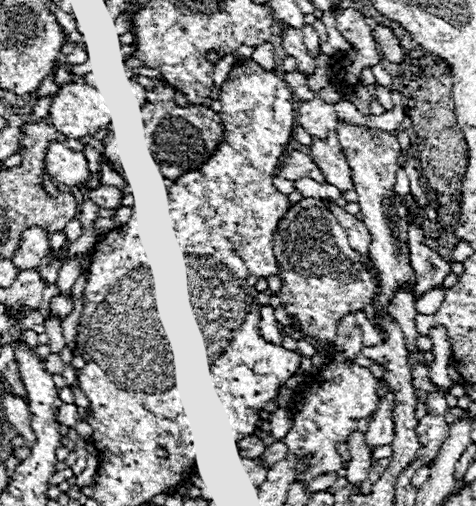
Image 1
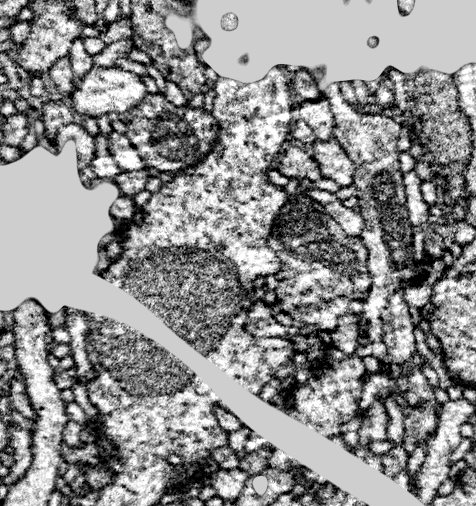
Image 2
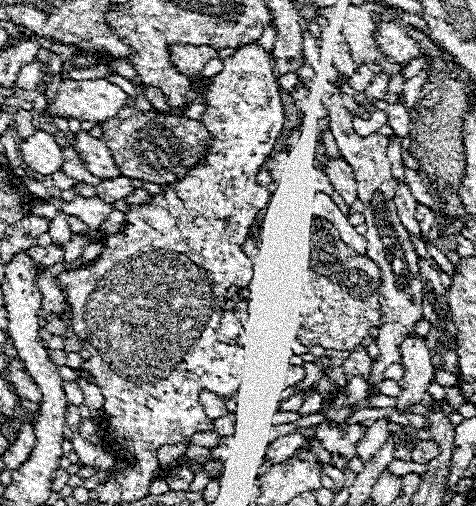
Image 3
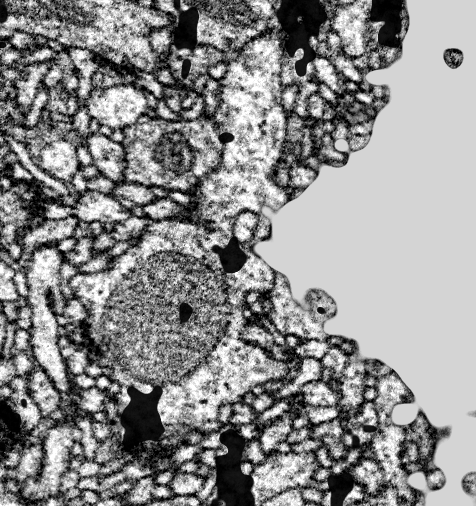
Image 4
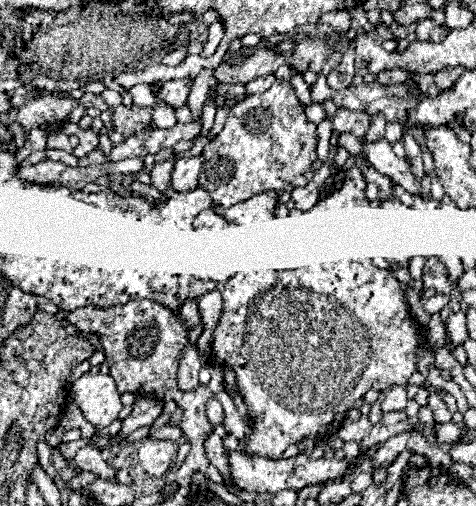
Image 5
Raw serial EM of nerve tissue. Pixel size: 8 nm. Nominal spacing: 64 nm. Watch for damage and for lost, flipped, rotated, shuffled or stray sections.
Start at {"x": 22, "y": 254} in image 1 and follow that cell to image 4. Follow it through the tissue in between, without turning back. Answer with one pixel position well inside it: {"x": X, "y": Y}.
{"x": 51, "y": 232}

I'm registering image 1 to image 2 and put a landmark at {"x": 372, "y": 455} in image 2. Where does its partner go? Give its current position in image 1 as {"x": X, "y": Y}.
{"x": 384, "y": 462}

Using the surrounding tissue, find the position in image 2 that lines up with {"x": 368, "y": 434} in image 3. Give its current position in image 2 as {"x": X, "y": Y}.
{"x": 359, "y": 413}

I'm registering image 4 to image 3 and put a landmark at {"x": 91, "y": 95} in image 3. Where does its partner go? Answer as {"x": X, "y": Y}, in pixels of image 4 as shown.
{"x": 110, "y": 101}

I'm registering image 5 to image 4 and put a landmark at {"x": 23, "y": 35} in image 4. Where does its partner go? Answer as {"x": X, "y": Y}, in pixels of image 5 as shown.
{"x": 35, "y": 501}

